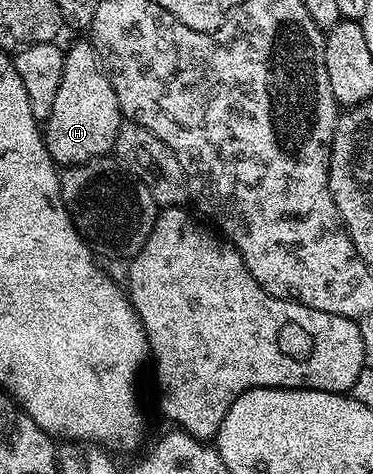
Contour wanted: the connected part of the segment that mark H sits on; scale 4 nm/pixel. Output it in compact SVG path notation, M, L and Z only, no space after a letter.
M87 40L76 46L68 45L61 84L53 100L53 108L45 119L45 141L51 159L66 168L110 155L115 148L120 121L117 92L113 92L113 84L109 84L109 76L99 62L99 53Z

